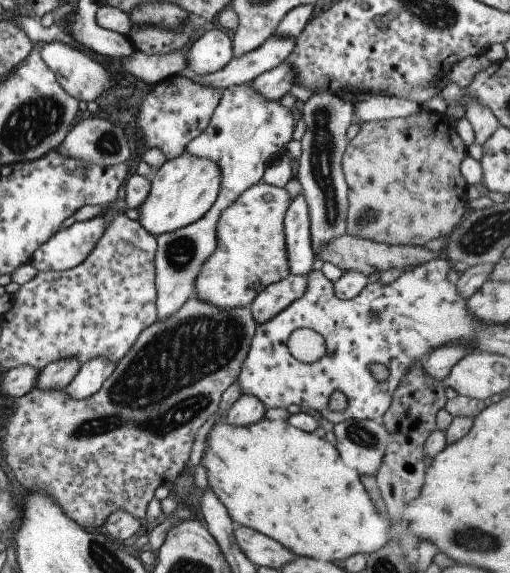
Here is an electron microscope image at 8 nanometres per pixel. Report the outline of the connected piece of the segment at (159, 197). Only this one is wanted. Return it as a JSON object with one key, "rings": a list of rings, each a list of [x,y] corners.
{"rings":[[[184,153],[177,159],[165,161],[158,171],[150,176],[151,191],[145,203],[137,209],[141,227],[153,237],[169,231],[187,227],[201,219],[217,201],[221,191],[221,171],[217,163],[211,159],[203,159]]]}

